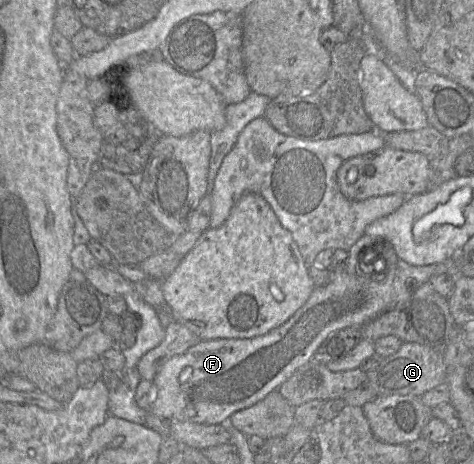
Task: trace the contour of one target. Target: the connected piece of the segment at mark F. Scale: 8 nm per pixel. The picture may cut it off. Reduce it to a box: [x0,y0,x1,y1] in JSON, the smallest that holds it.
[148,256,454,425]

